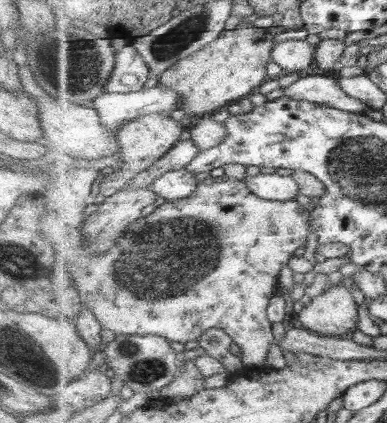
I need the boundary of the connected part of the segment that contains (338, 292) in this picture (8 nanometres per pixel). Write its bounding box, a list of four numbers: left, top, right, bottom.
[296,287,359,337]

